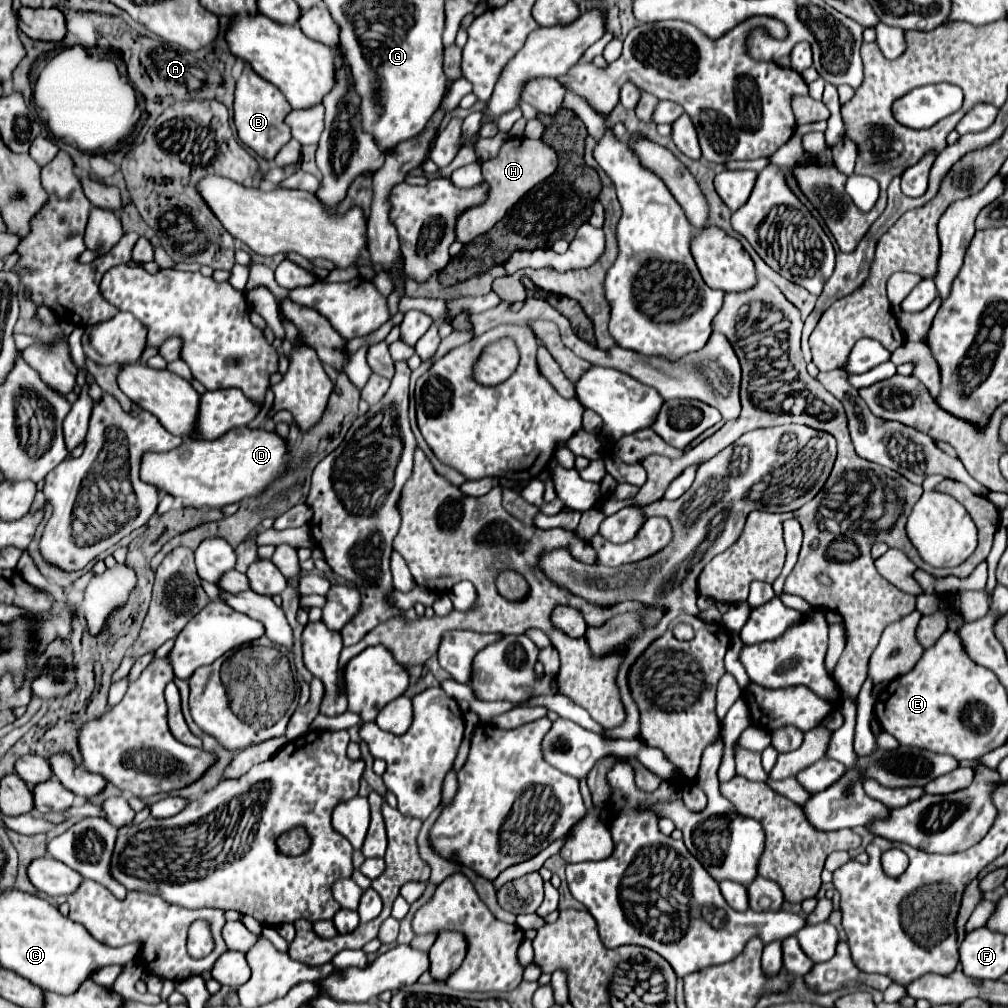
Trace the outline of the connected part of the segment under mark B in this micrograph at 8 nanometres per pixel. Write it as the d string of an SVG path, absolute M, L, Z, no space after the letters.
M251 65L243 67L243 73L237 79L237 89L235 89L233 119L235 119L239 137L247 147L251 147L257 155L261 155L265 159L273 159L279 153L279 149L291 139L291 131L283 123L285 113L289 113L289 109L291 109L291 105L285 101L283 93L279 93L279 89L275 85L269 85L269 81L265 81L263 77L257 77L257 73L253 73Z

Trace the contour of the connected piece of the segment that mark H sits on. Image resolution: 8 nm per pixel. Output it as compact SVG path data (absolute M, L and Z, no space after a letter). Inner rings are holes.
M527 137L507 139L505 145L501 147L499 155L481 165L483 179L491 185L491 191L489 191L489 197L483 205L471 207L459 217L457 241L467 245L475 237L491 231L525 193L529 193L535 185L539 185L541 181L551 177L557 171L557 165L559 165L559 161L557 161L555 149L551 145L545 145L543 139L527 139Z

